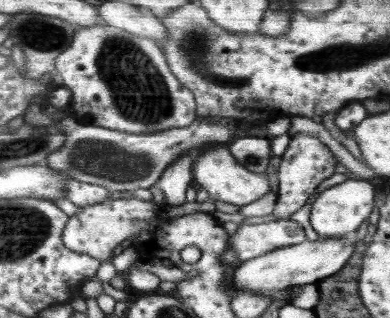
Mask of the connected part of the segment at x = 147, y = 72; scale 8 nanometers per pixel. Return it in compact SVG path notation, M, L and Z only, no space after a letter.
M104 23L96 27L77 28L72 45L56 59L56 72L60 85L72 91L68 108L70 117L82 124L138 134L188 127L196 119L195 96L173 74L163 48L152 39L138 37Z

